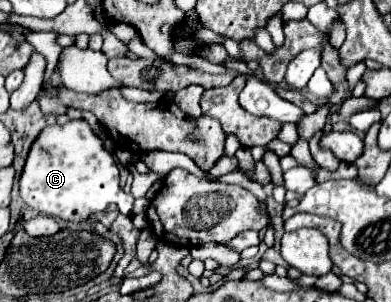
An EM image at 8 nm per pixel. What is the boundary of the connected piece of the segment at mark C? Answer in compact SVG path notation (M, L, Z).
M70 119L64 125L48 125L40 131L40 135L34 139L30 153L26 157L26 165L20 177L20 197L28 207L34 211L70 221L70 223L84 223L88 221L96 211L106 211L110 203L118 203L120 213L128 215L132 211L134 197L122 193L120 189L120 169L110 151L106 151L104 141L92 131L92 127L86 123L86 119Z

